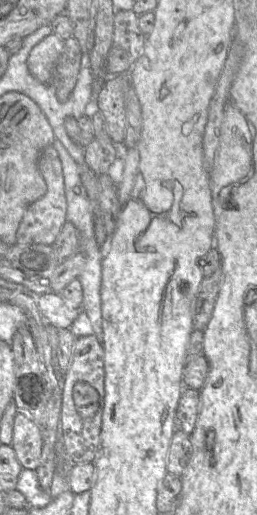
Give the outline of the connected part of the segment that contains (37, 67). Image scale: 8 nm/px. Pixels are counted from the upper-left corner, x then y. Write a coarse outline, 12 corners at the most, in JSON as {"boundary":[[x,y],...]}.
{"boundary":[[55,33],[31,50],[27,66],[40,82],[52,81],[65,40]]}

